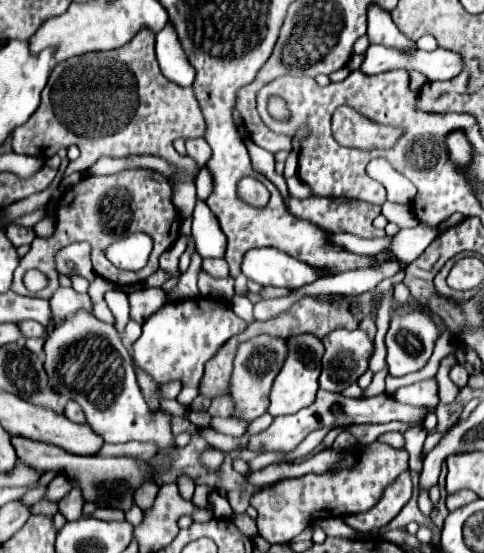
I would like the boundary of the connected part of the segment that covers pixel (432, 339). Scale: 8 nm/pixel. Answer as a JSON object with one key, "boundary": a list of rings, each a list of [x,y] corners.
{"boundary":[[[418,309],[410,311],[406,315],[392,315],[390,329],[386,333],[386,349],[388,349],[386,363],[388,363],[390,375],[402,377],[402,375],[420,371],[428,363],[428,359],[434,351],[434,343],[436,343],[438,335],[440,335],[440,331],[438,331],[434,319],[430,315],[418,311]]]}

